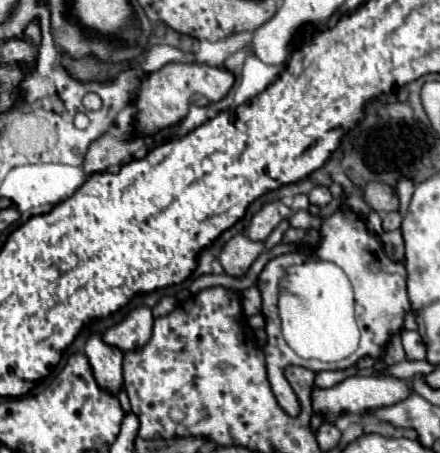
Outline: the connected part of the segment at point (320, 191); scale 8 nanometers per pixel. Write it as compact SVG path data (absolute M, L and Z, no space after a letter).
M316 186L316 188L310 192L310 204L326 206L330 200L332 200L332 194L330 194L330 188L328 188L328 186Z

